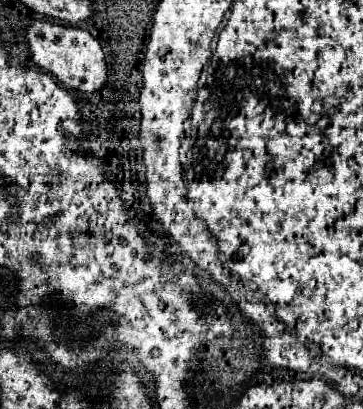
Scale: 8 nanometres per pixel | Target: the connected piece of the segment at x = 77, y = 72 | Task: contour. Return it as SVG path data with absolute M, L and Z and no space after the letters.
M36 19L26 29L26 37L28 37L28 45L32 51L34 63L40 69L56 75L56 79L64 87L94 93L106 85L108 65L106 65L104 51L100 47L100 43L88 31L84 31L80 27L64 27L64 25L54 25L54 23Z

